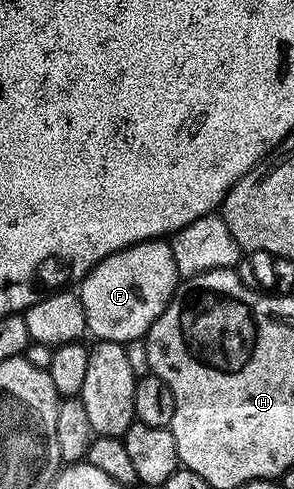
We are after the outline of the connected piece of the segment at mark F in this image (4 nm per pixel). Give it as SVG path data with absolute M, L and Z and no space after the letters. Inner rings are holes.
M166 238L146 239L144 243L135 243L132 247L126 247L120 251L114 251L109 257L105 257L90 273L78 284L77 294L81 305L85 309L85 321L87 322L87 330L96 340L105 343L122 343L126 345L134 339L143 339L147 334L147 330L157 321L157 317L161 317L161 313L169 305L169 301L175 296L175 289L181 282L181 272L177 269L177 261L173 261L173 249L170 242Z

